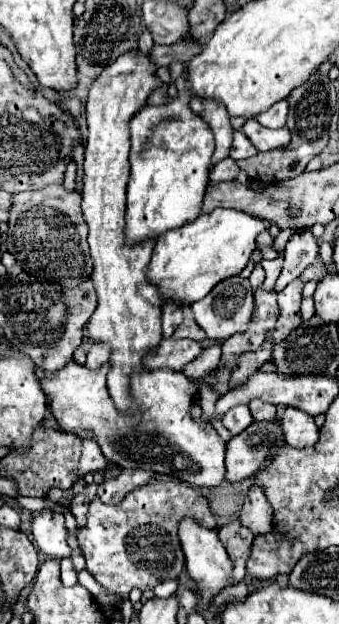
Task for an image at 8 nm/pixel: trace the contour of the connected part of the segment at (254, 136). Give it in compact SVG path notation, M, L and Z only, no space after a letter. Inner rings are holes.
M247 119L243 129L241 129L247 139L257 147L257 151L271 151L277 147L287 145L287 141L291 139L291 135L287 133L287 127L281 129L267 129L263 125L257 123L257 119Z

